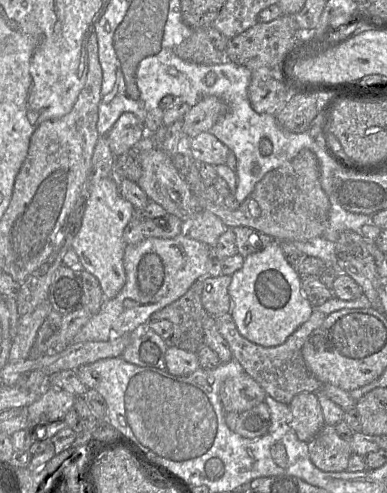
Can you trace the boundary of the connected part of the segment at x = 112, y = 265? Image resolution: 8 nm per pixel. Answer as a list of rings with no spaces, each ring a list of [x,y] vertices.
[[[111,177],[103,178],[95,184],[87,183],[87,189],[88,198],[81,228],[73,239],[71,249],[76,252],[81,267],[98,279],[105,299],[109,300],[126,283],[123,259],[127,244],[123,239],[123,232],[136,210],[120,195],[118,182]]]

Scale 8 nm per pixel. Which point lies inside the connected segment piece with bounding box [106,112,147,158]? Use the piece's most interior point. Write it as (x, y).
(128, 130)

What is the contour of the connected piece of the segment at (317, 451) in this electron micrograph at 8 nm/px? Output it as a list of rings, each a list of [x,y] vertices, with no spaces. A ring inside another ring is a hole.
[[[324,425],[317,436],[308,442],[308,452],[311,462],[324,472],[346,471],[349,458],[353,452],[349,441],[342,439],[335,426]]]

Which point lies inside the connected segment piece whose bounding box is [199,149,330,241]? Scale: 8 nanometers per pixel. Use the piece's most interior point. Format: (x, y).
(290, 205)

